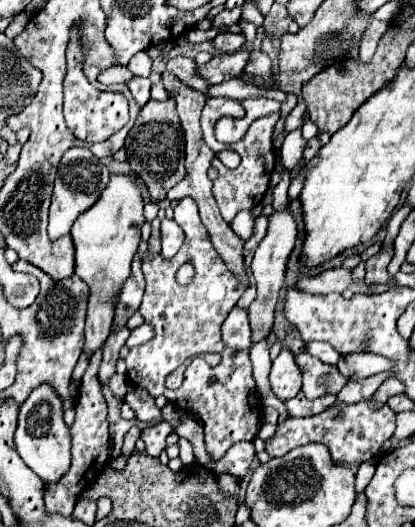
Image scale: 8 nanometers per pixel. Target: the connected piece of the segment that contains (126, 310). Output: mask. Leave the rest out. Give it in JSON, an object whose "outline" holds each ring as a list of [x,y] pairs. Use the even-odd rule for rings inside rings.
{"outline":[[[145,244],[139,246],[139,250],[133,256],[131,262],[131,276],[127,278],[127,282],[121,288],[119,294],[119,304],[117,304],[117,312],[115,312],[115,322],[127,322],[127,318],[139,308],[139,302],[143,298],[143,290],[145,290],[145,278],[141,272],[141,250],[145,250]]]}

